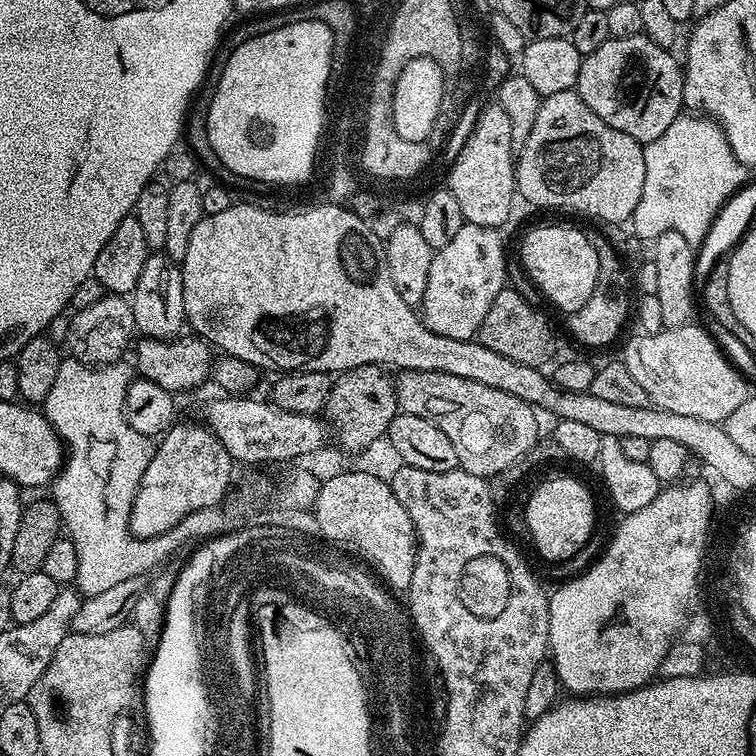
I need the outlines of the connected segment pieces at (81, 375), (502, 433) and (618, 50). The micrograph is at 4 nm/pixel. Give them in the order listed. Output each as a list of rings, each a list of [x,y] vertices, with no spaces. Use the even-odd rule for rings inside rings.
[[[64,358],[60,361],[60,369],[58,370],[58,378],[54,378],[54,386],[50,386],[50,397],[58,398],[60,396],[60,416],[64,420],[68,420],[68,436],[66,432],[66,476],[68,472],[68,504],[72,508],[76,508],[76,533],[74,539],[76,541],[76,549],[78,550],[78,574],[76,575],[74,584],[78,589],[81,597],[93,596],[94,594],[102,594],[102,590],[110,590],[110,586],[117,585],[118,582],[126,582],[128,578],[135,576],[148,576],[155,573],[161,567],[159,565],[163,560],[168,560],[187,540],[194,536],[200,536],[202,529],[194,526],[190,522],[185,522],[174,526],[168,532],[163,532],[160,536],[155,536],[149,540],[138,540],[132,535],[130,526],[130,510],[132,503],[136,497],[138,486],[142,482],[142,476],[146,474],[146,466],[150,466],[150,458],[154,451],[154,444],[151,439],[142,434],[138,434],[138,430],[134,430],[134,426],[130,426],[124,417],[124,399],[126,398],[126,390],[130,383],[130,375],[123,368],[123,363],[105,364],[103,366],[93,366],[84,364],[82,361],[75,358]]]
[[[434,370],[425,372],[401,371],[394,380],[396,386],[396,407],[403,415],[426,418],[454,442],[456,463],[461,469],[475,476],[492,477],[510,465],[519,462],[534,447],[541,435],[540,424],[536,421],[537,409],[532,405],[494,390],[494,386],[482,386],[482,382],[470,382],[470,378],[458,378],[458,374],[442,374]]]
[[[638,35],[634,38],[609,38],[605,44],[598,46],[586,57],[583,57],[578,70],[578,82],[574,91],[614,130],[622,130],[622,134],[630,134],[630,138],[649,144],[654,138],[666,134],[670,122],[682,115],[684,108],[684,69],[679,59],[672,57],[669,49],[658,46],[649,36]]]

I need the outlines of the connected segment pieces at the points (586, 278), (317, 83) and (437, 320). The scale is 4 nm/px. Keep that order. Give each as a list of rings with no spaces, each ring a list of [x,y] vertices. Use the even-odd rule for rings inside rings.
[[[548,224],[545,228],[532,228],[520,244],[520,260],[528,276],[544,291],[544,296],[564,314],[586,306],[586,298],[594,294],[598,282],[598,254],[589,233],[567,228],[564,224]]]
[[[307,20],[306,22],[290,22],[286,26],[278,26],[274,30],[270,30],[266,34],[258,34],[254,38],[250,38],[250,42],[242,42],[237,43],[235,45],[234,50],[229,55],[227,54],[225,59],[225,68],[222,70],[222,78],[221,81],[218,83],[218,90],[214,93],[213,101],[210,102],[209,108],[209,118],[208,118],[208,132],[209,132],[209,140],[210,146],[214,148],[218,157],[222,160],[222,166],[224,167],[225,173],[231,174],[233,172],[236,176],[241,176],[244,180],[261,180],[264,184],[304,184],[308,181],[313,179],[312,173],[310,172],[312,168],[312,157],[315,156],[316,153],[321,151],[320,141],[320,115],[322,115],[322,103],[321,103],[321,93],[324,89],[324,80],[325,75],[328,73],[328,55],[331,52],[331,46],[333,44],[332,39],[332,31],[330,30],[330,26],[326,26],[322,22],[310,22]]]
[[[464,223],[462,230],[458,230],[457,236],[447,246],[433,251],[430,282],[422,305],[422,319],[431,332],[459,340],[471,340],[479,333],[482,318],[486,318],[486,310],[490,310],[490,302],[494,302],[498,290],[506,287],[507,280],[504,279],[508,276],[508,260],[504,257],[504,240],[500,235],[497,229]]]

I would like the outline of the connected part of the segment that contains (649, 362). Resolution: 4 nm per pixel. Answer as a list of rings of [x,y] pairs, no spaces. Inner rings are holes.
[[[689,322],[658,333],[641,331],[637,335],[629,338],[622,359],[626,370],[646,390],[655,407],[720,424],[749,396],[749,381],[724,355],[704,326]]]

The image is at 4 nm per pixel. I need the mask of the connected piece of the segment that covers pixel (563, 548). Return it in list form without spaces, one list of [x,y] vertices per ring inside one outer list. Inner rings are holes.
[[[568,476],[542,481],[526,501],[524,512],[528,520],[527,535],[548,560],[568,560],[578,555],[587,546],[592,536],[592,527],[596,524],[596,504],[591,494]]]

